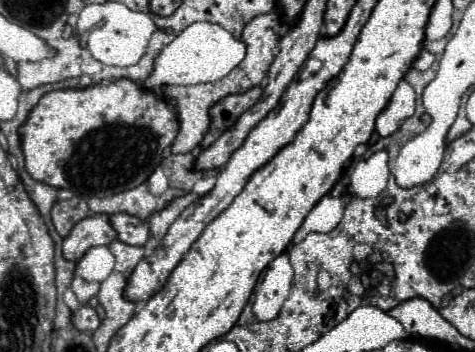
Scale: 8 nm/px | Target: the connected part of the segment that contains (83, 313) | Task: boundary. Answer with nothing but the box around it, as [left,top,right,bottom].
[71,305,101,333]

